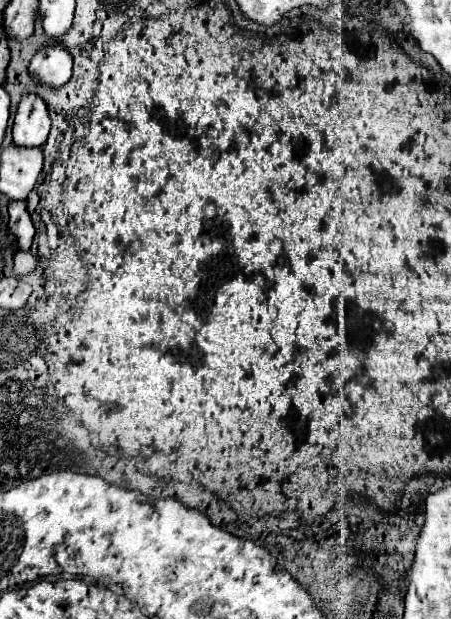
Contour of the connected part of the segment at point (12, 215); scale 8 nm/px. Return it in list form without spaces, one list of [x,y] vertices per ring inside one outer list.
[[[17,200],[9,204],[9,230],[17,238],[17,248],[29,250],[35,236],[35,228],[27,212],[27,200]]]

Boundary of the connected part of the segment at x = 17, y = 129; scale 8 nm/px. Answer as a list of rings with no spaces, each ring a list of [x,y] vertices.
[[[25,94],[15,112],[13,142],[19,146],[39,146],[47,142],[51,118],[47,102],[37,94]]]

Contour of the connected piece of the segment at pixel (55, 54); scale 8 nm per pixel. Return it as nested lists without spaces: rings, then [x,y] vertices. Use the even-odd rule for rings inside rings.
[[[53,42],[49,46],[43,46],[37,50],[37,54],[31,60],[31,74],[33,78],[45,82],[47,86],[63,86],[71,78],[71,66],[73,58],[63,42]]]

